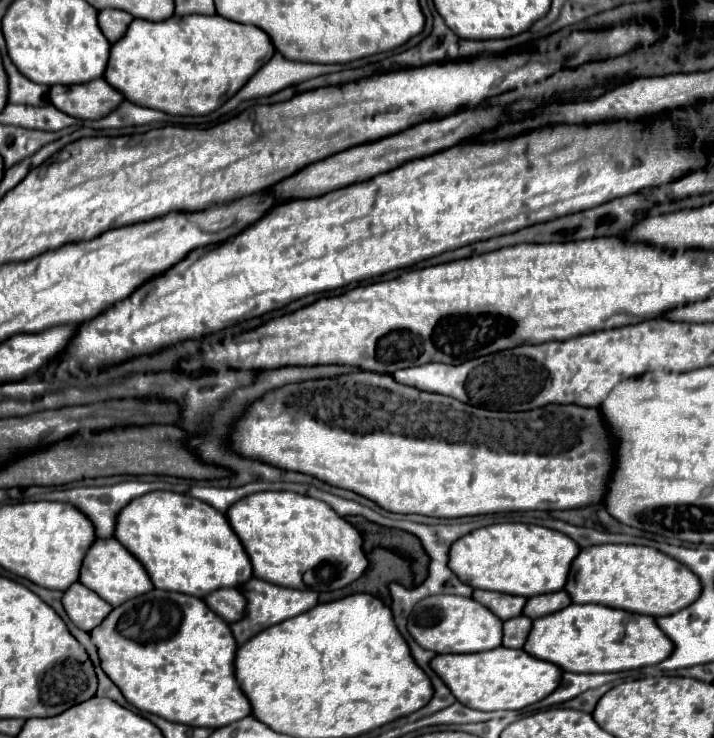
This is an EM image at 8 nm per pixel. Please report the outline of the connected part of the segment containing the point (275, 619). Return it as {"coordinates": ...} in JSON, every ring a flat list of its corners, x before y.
{"coordinates":[[249,578,245,584,241,584,239,592,245,596,245,616,239,622,231,624,231,632,235,636,235,642,241,646,245,644,249,638,253,638,257,632,261,632,263,628,269,628,273,624,279,624,287,618,293,618,301,612,307,612,309,608,313,608,317,604,317,592,313,590,295,590,295,588,285,588,285,586,277,586,259,578]]}

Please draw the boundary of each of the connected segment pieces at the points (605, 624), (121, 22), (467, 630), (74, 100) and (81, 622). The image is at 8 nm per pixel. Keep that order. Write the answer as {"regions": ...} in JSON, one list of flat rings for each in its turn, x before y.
{"regions":[[[571,604,561,612,533,620,523,650,565,672,613,673,659,664,671,654,673,642,667,640,651,616,613,610,601,604]],[[105,8,105,10,101,10,97,14,97,20,99,20,99,28,105,34,105,38,109,42,113,42,113,40,119,40,125,34,125,28,133,20,133,16,127,14,127,12,123,12,123,10]],[[427,596,419,600,407,616,407,630,413,640,435,654,467,654,491,650,501,644,501,620,493,616,483,604,465,596]],[[103,78,91,80,89,84,55,84,49,90,49,102,79,120,97,120,107,116,117,108,117,104,121,104,121,98,121,92,105,84]],[[81,582,71,584,63,592,63,608,65,608,69,620,85,632,89,632,97,624,101,624,101,620,107,616,107,612,113,610,105,600,101,600,93,590,85,588]]]}

